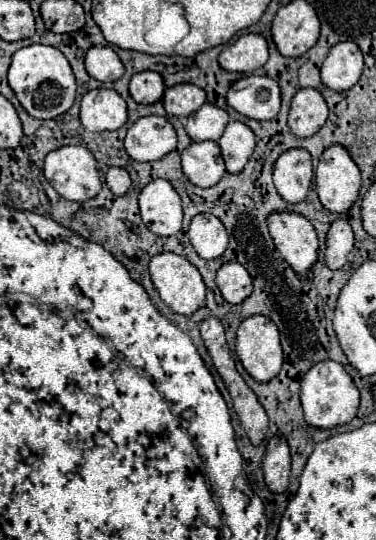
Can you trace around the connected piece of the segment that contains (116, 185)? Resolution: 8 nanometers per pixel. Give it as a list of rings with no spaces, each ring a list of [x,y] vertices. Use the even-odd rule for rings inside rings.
[[[110,166],[108,172],[106,172],[106,184],[108,188],[116,194],[116,196],[122,196],[128,192],[132,180],[130,180],[130,174],[126,168],[118,168],[118,166]]]

